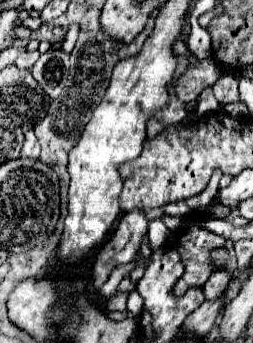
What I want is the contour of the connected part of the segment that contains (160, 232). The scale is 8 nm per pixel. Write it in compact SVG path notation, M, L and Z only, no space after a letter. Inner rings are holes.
M160 219L149 222L147 236L151 249L154 249L152 251L157 251L164 245L163 242L167 239L165 236L168 236L167 233L168 229Z

